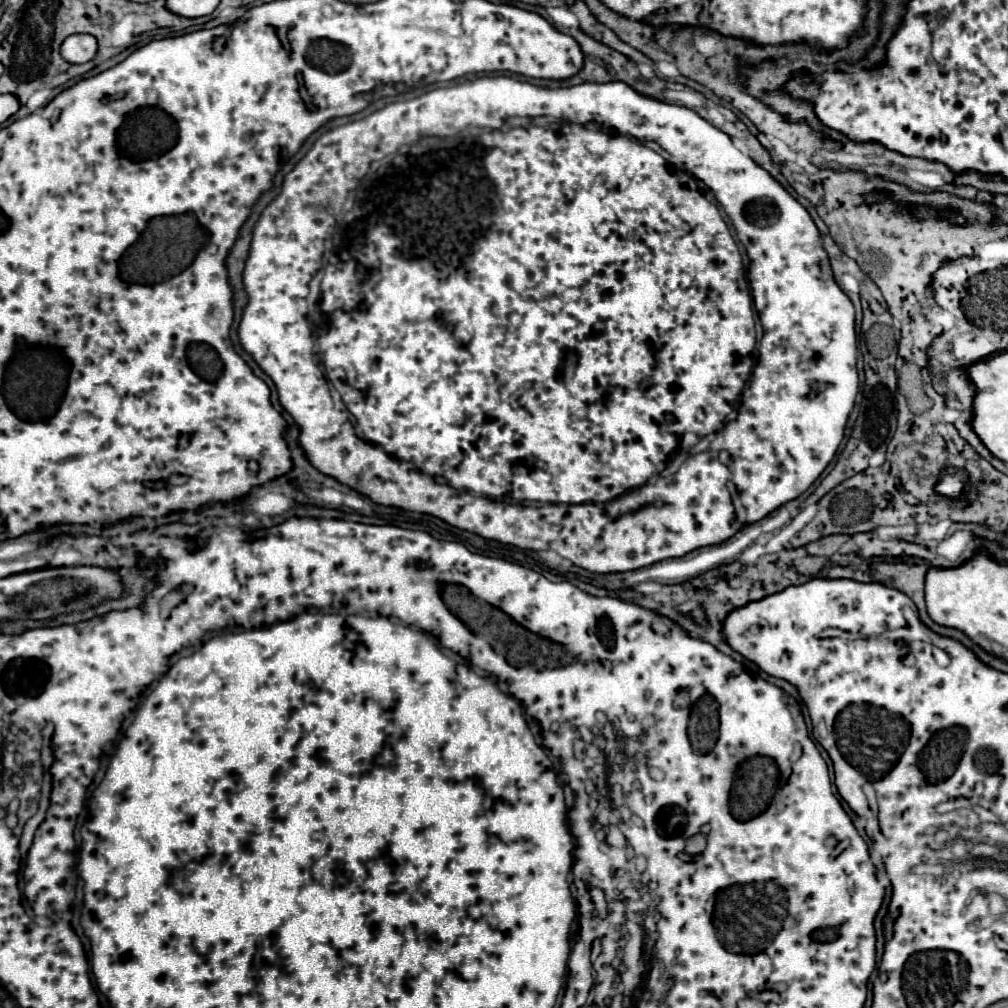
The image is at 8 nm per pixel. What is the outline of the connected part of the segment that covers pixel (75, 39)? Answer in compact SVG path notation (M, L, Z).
M73 34L61 46L61 56L71 64L83 64L95 58L99 50L97 38L91 34Z

